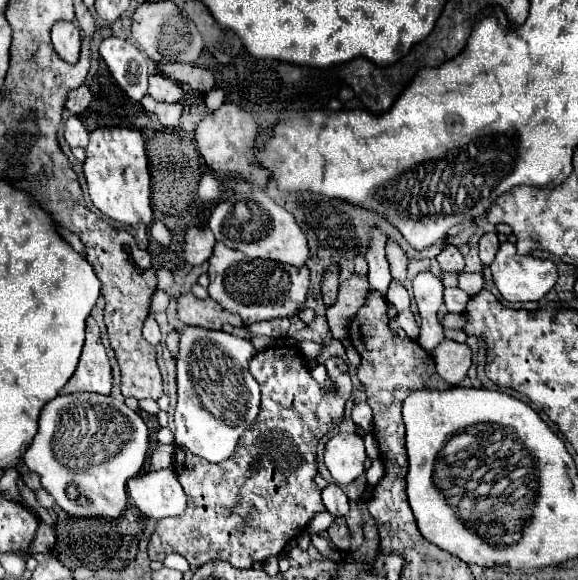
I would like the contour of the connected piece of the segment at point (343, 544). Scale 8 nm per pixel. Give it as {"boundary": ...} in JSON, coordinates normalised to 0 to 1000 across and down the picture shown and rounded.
{"boundary":[[[576,905],[578,910],[567,912],[567,921],[573,933],[585,941],[585,948],[602,948],[606,945],[606,914],[602,907]]]}

